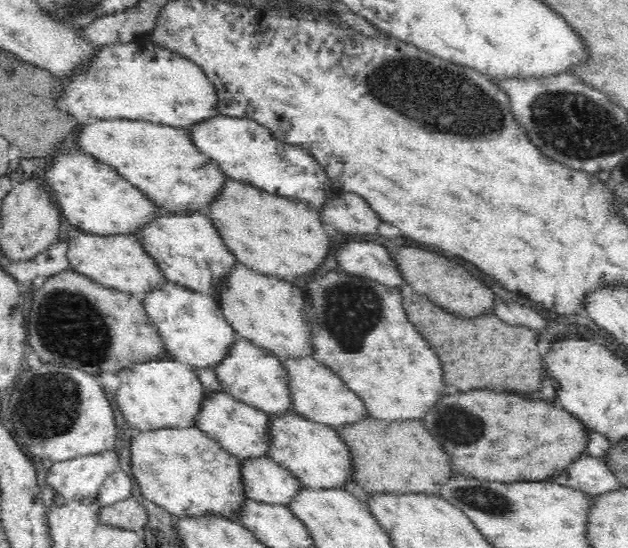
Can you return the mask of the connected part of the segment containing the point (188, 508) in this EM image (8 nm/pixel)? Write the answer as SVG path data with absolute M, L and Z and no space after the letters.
M199 427L161 428L157 431L141 432L131 439L131 469L145 499L169 510L179 518L199 519L221 516L239 522L245 504L251 498L245 491L242 461L226 452L219 443L209 438Z

